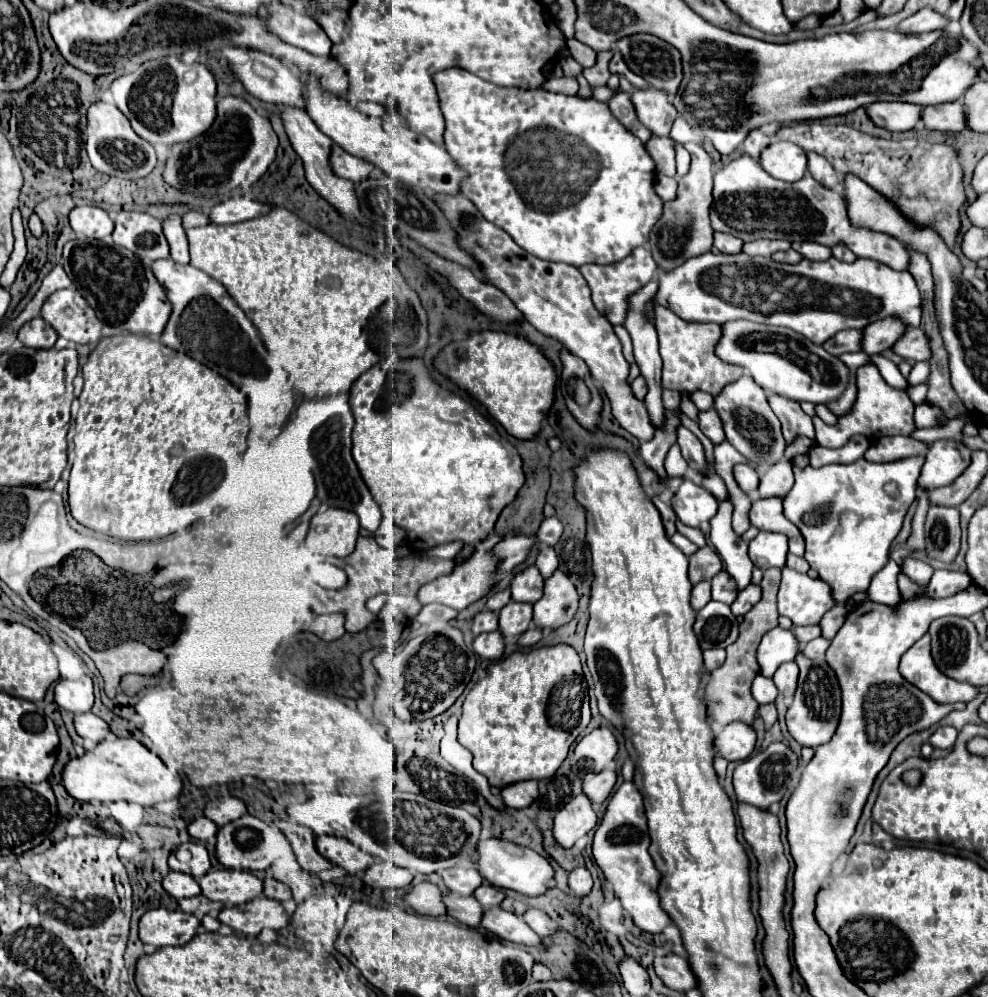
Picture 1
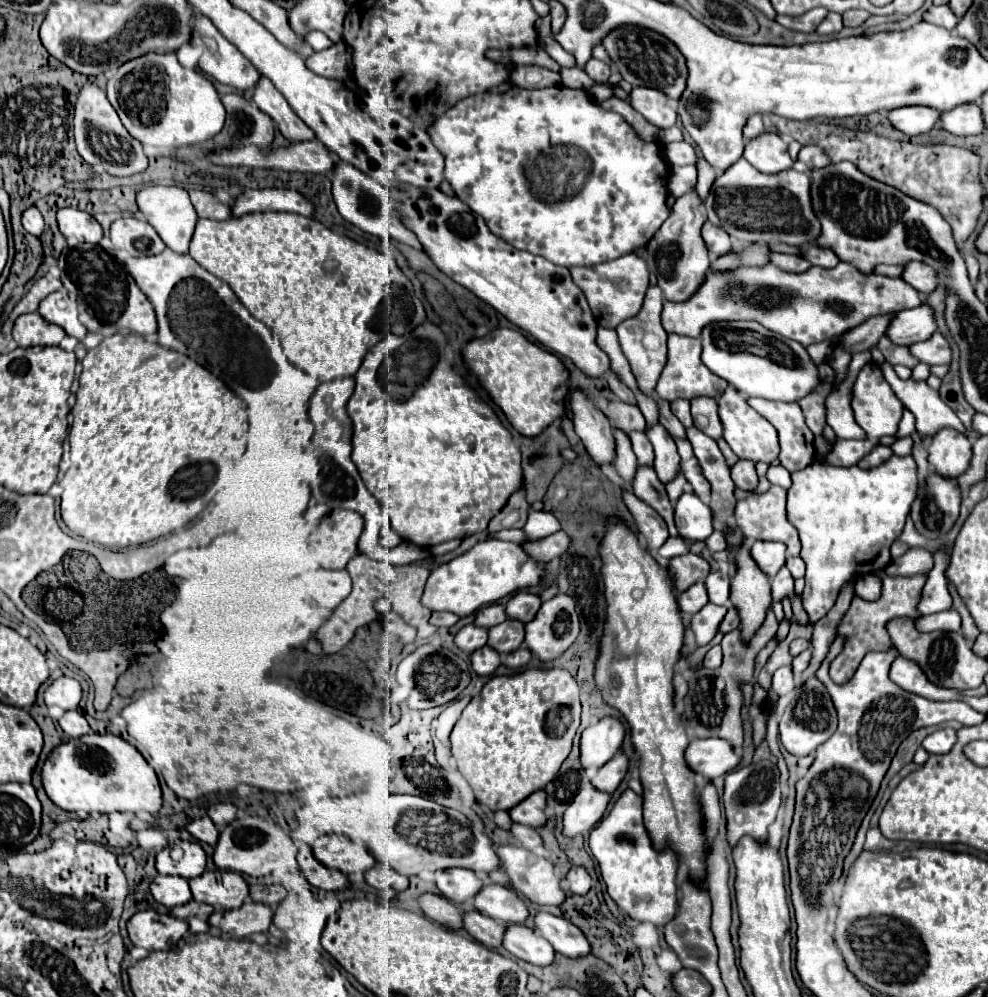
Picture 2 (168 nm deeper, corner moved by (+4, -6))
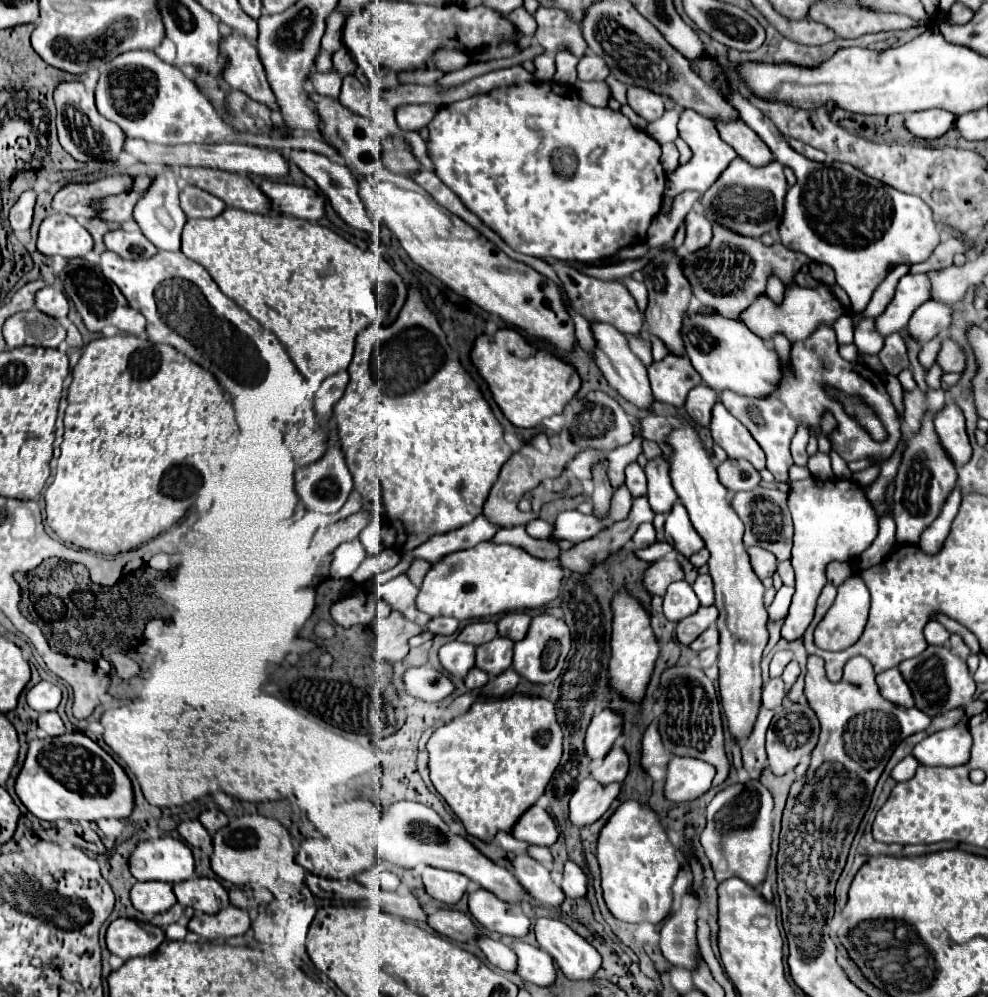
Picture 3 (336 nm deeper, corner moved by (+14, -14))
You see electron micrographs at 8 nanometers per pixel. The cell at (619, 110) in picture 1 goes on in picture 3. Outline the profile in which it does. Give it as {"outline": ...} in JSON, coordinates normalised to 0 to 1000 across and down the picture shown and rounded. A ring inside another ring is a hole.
{"outline":[[[585,80],[583,90],[589,96],[589,100],[599,106],[613,106],[619,96],[615,82],[589,82],[589,80]]]}

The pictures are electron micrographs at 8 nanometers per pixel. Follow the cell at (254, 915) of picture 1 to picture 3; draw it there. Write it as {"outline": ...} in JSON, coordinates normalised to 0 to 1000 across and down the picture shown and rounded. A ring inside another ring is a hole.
{"outline":[[[231,909],[221,917],[198,917],[190,925],[190,933],[198,935],[206,943],[227,943],[233,939],[245,939],[253,931],[251,913]]]}

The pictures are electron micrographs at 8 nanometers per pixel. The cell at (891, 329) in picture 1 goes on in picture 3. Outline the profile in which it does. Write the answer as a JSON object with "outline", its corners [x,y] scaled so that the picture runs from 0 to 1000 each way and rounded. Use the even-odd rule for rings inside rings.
{"outline":[[[941,301],[925,313],[921,325],[915,331],[927,341],[937,343],[949,337],[953,331],[960,331],[962,323],[964,323],[964,307]]]}

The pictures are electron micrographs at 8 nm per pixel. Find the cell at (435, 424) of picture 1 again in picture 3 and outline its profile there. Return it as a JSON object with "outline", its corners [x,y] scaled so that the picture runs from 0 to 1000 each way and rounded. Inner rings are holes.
{"outline":[[[421,287],[413,289],[411,305],[395,327],[377,325],[360,337],[360,351],[352,375],[352,389],[336,411],[338,423],[358,479],[358,489],[368,502],[374,502],[379,479],[389,487],[391,518],[403,534],[401,550],[405,554],[417,552],[439,536],[478,524],[488,514],[492,495],[502,483],[508,465],[518,457],[518,451],[510,443],[510,431],[496,405],[466,361],[460,359],[460,351],[451,343],[445,323]]]}

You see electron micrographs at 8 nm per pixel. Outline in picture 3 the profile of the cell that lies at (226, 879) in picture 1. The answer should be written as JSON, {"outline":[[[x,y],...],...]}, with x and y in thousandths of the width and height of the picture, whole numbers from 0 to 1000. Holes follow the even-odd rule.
{"outline":[[[192,881],[180,885],[176,887],[176,897],[182,907],[206,917],[219,917],[233,907],[231,895],[215,881]]]}

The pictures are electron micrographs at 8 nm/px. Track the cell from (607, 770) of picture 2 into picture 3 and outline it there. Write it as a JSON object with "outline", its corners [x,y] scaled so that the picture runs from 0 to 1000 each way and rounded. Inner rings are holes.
{"outline":[[[619,748],[619,752],[613,756],[613,760],[601,768],[599,778],[607,786],[617,786],[617,784],[630,784],[636,776],[636,756],[630,748]]]}

